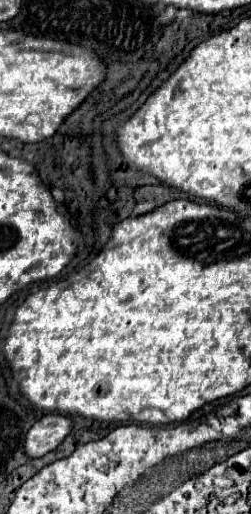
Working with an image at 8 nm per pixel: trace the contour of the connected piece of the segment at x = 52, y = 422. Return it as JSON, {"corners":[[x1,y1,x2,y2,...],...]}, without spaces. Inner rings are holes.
{"corners":[[46,414,34,426,28,430,24,440,24,452,26,456,40,458,48,452,52,452,72,430,72,420,62,414]]}

